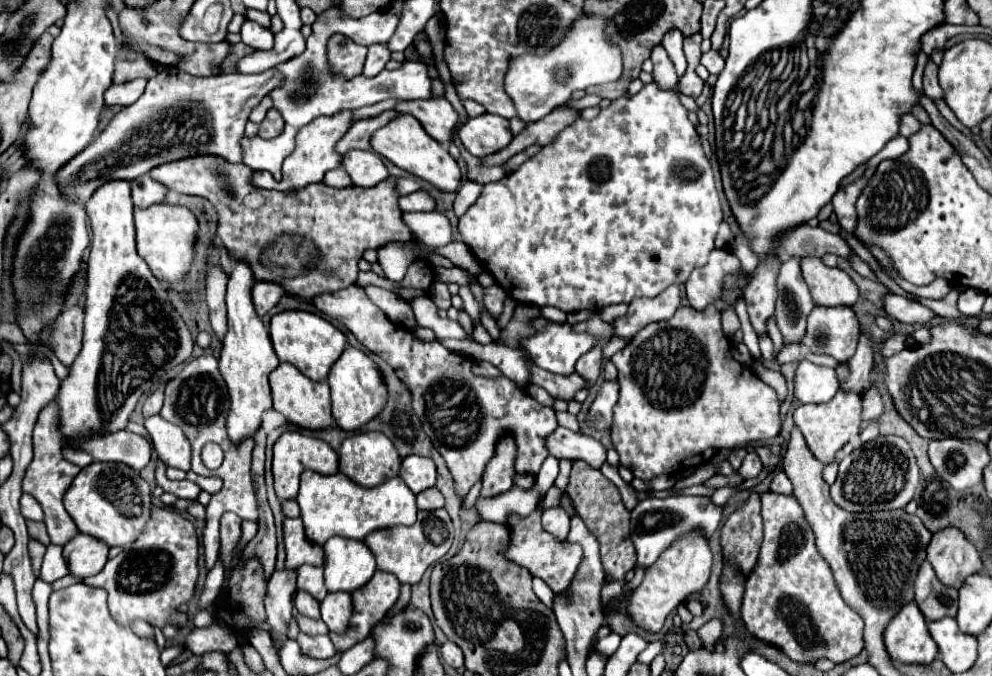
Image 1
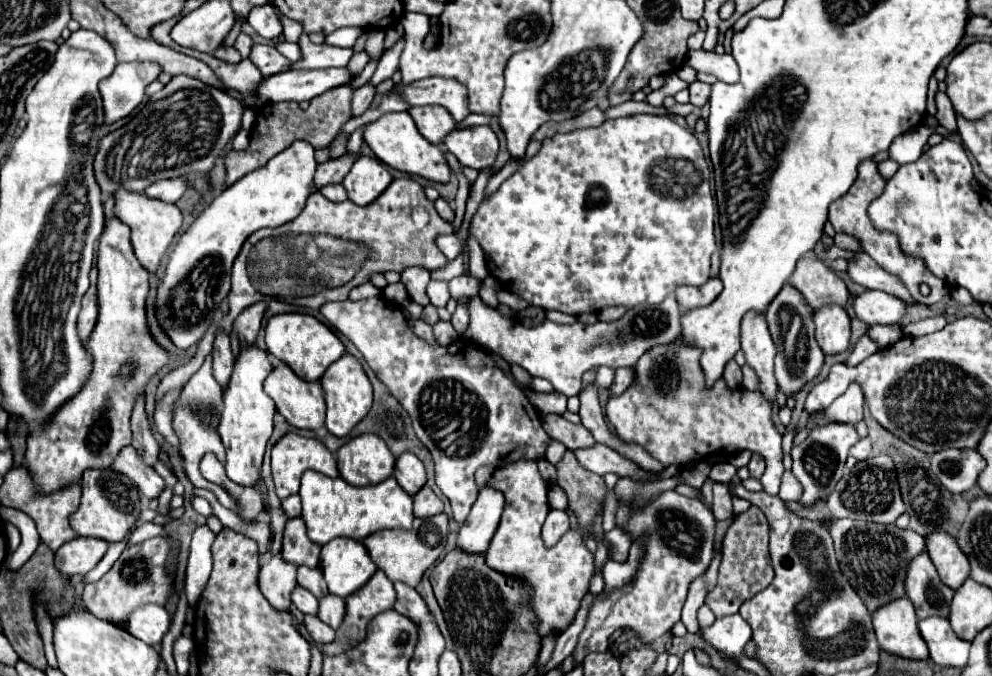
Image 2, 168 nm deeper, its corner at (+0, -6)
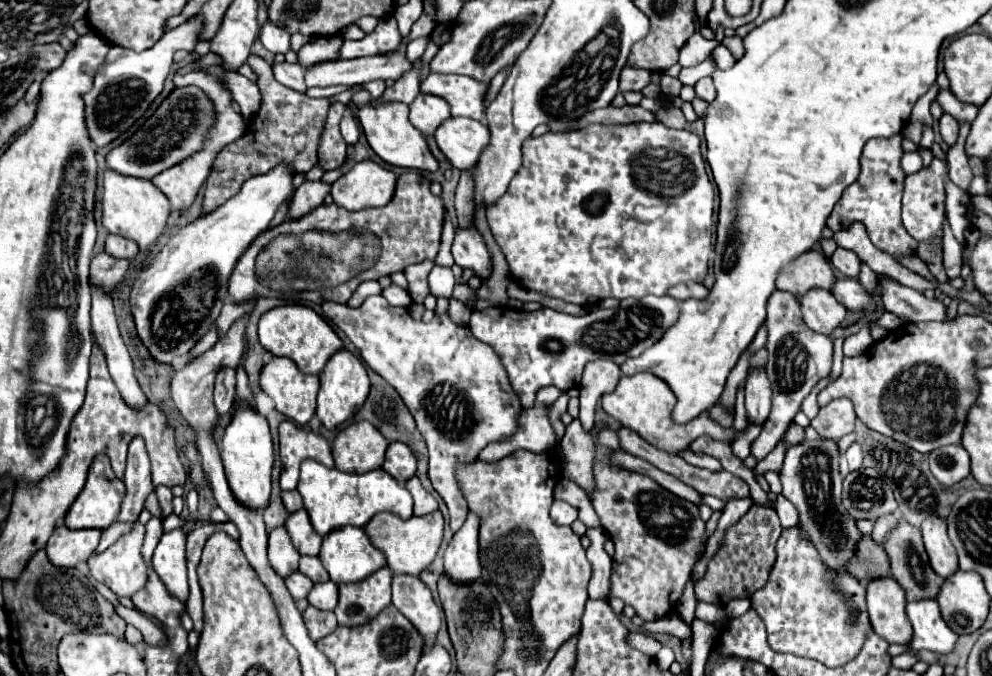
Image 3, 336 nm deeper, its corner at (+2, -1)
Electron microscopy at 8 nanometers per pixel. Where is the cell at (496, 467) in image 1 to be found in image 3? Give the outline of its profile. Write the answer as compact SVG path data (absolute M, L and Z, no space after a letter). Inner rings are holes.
M468 516L464 526L454 534L444 552L444 574L454 584L472 584L480 580L480 560L478 560L478 516Z

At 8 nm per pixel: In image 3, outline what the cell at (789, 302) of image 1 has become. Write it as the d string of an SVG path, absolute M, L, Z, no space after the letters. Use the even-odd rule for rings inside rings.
M776 290L770 296L766 326L768 326L766 348L770 348L770 360L766 366L766 374L772 384L772 410L770 410L770 416L768 416L760 436L752 444L752 456L756 456L758 460L762 460L766 454L770 454L774 450L774 446L780 442L780 438L792 424L796 412L800 410L802 400L810 394L812 386L830 374L832 354L834 354L832 338L816 334L810 328L806 328L802 314L798 310L798 300L792 294Z

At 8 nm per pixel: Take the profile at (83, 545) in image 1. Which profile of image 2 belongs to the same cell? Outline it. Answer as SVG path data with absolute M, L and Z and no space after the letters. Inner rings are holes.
M76 537L68 543L64 543L56 551L56 569L60 569L60 573L64 573L64 575L86 575L100 563L100 559L106 555L106 551L108 551L106 541L96 541L96 537Z

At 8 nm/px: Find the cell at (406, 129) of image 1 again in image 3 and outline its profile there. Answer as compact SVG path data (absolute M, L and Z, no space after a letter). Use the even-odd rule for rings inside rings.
M382 102L382 104L366 104L356 110L356 118L362 124L366 140L370 148L388 164L402 166L402 168L416 168L416 170L438 170L436 158L430 154L424 136L410 124L408 120L408 106L402 102Z

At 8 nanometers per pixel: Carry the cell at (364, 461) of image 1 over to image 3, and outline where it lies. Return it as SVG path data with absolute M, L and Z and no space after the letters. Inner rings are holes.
M366 420L346 426L332 444L336 468L348 474L366 474L382 466L388 440Z

